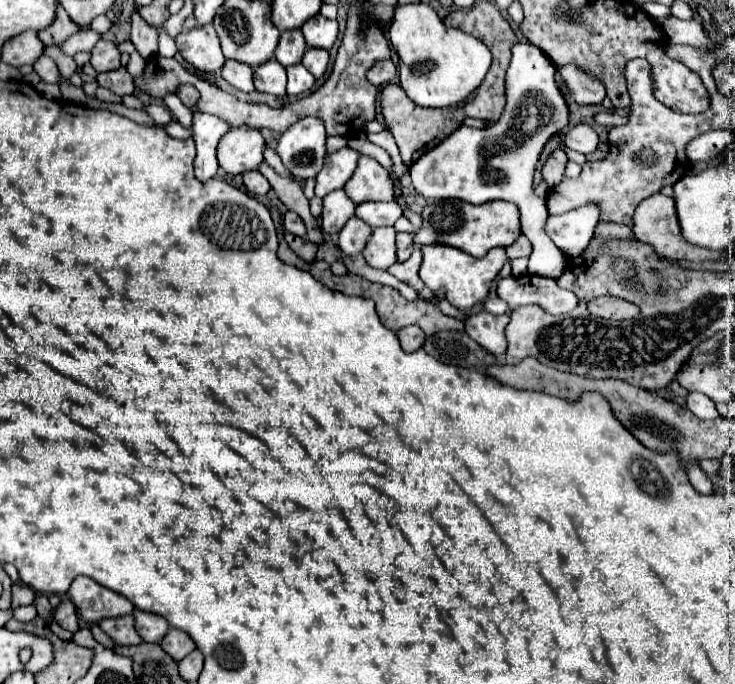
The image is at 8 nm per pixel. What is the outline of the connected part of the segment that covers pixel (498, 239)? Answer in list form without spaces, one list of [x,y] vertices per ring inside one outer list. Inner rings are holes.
[[[495,200],[481,206],[467,202],[433,202],[423,210],[423,228],[413,234],[415,244],[447,244],[475,258],[485,256],[495,246],[509,246],[519,236],[519,210],[511,202]]]

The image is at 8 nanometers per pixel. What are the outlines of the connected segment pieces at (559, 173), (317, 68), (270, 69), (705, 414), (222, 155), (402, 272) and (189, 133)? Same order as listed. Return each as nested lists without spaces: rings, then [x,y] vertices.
[[[559,148],[553,150],[553,152],[547,156],[547,160],[545,160],[543,168],[541,168],[541,176],[543,176],[543,180],[549,184],[549,188],[557,186],[557,184],[563,180],[565,164],[567,164],[567,156],[565,156],[565,152],[559,150]]]
[[[309,48],[303,56],[303,66],[307,66],[307,70],[315,76],[321,78],[327,70],[329,64],[329,52],[327,50],[319,50],[319,48]]]
[[[275,58],[267,60],[263,66],[253,68],[253,78],[255,78],[255,90],[285,96],[285,68],[279,66]]]
[[[689,392],[687,408],[701,420],[717,420],[719,418],[715,402],[711,398],[707,398],[705,394],[699,394],[699,392]]]
[[[239,126],[231,128],[217,146],[219,166],[229,174],[243,174],[257,170],[263,162],[265,138],[259,130]]]
[[[415,248],[409,260],[405,260],[405,262],[395,262],[393,266],[387,268],[387,272],[393,274],[395,278],[399,278],[401,282],[409,284],[411,288],[423,290],[425,284],[423,284],[423,280],[419,278],[419,266],[421,266],[421,250]]]
[[[173,120],[169,126],[165,126],[167,134],[173,136],[173,138],[181,138],[181,140],[187,140],[187,138],[193,138],[193,130],[191,128],[185,128],[181,126],[177,120]]]

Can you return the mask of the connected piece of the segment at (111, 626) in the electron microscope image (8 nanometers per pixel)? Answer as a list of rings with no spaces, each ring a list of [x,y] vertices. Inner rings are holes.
[[[133,616],[107,618],[105,622],[101,622],[101,628],[119,646],[131,646],[131,644],[141,644],[143,642],[143,638],[137,634],[137,630],[133,626]]]

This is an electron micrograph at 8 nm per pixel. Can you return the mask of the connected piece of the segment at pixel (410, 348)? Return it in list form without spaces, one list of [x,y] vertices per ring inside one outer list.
[[[407,326],[397,332],[397,338],[399,338],[399,344],[405,352],[415,352],[423,346],[425,334],[423,334],[423,330],[419,330],[419,326]]]

